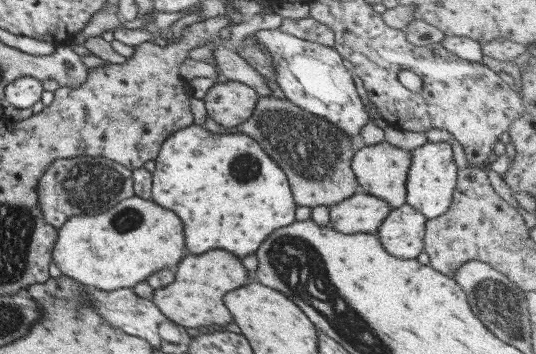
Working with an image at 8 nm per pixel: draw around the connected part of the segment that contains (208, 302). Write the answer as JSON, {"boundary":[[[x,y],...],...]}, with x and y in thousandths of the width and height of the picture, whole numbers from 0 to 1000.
{"boundary":[[[392,706],[373,723],[347,723],[328,751],[325,797],[285,819],[282,853],[325,918],[343,929],[368,932],[369,924],[416,929],[429,910],[425,876],[414,864],[414,836],[425,819],[461,799],[459,766],[448,734],[418,706]]]}

